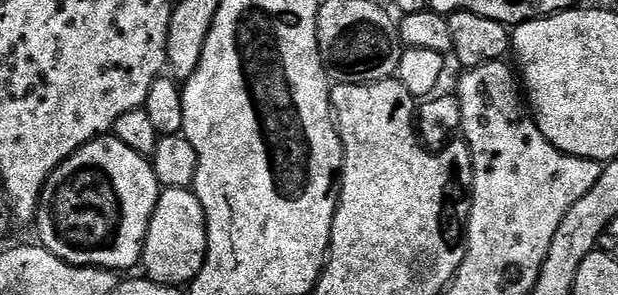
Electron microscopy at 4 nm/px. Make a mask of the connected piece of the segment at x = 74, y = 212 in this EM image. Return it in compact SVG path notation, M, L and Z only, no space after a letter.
M114 137L89 141L49 177L33 224L39 230L38 242L69 265L104 267L116 273L138 268L160 190L148 156L133 153L125 141Z

